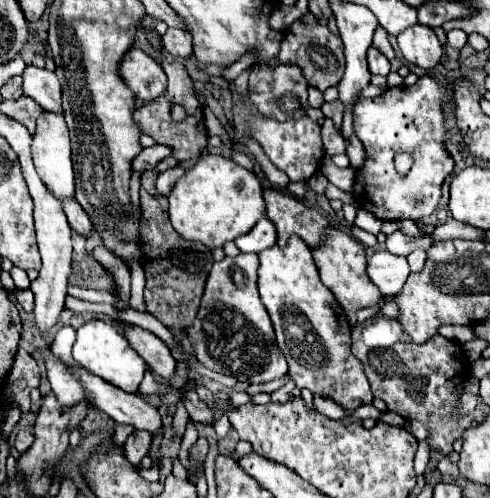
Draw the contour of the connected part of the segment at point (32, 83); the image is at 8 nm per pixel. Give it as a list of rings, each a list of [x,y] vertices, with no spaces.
[[[28,65],[22,73],[22,79],[24,79],[24,83],[22,83],[24,95],[32,97],[46,111],[56,113],[56,115],[64,115],[62,89],[60,89],[60,81],[54,75],[54,71]]]

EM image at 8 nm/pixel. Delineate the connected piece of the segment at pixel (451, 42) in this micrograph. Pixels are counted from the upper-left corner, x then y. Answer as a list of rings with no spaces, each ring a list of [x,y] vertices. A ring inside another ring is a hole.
[[[454,29],[454,31],[450,31],[448,33],[448,41],[446,41],[446,45],[448,47],[454,47],[454,49],[462,49],[464,45],[466,45],[466,33],[464,31],[458,31],[458,29]]]

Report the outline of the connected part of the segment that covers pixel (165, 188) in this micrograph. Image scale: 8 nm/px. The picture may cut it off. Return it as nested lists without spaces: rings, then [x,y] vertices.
[[[174,167],[174,169],[168,169],[168,171],[160,173],[158,179],[156,179],[156,193],[158,195],[168,195],[172,191],[178,175],[182,175],[182,173],[184,173],[182,167]]]

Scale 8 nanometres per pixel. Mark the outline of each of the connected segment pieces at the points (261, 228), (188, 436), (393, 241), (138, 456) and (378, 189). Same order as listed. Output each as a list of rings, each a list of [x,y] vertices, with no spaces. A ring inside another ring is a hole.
[[[262,217],[254,225],[254,229],[250,229],[246,235],[240,235],[234,243],[238,245],[238,249],[242,253],[260,253],[260,251],[264,251],[276,243],[274,225],[266,217]]]
[[[190,420],[186,427],[186,433],[184,434],[184,437],[182,439],[182,443],[178,455],[178,458],[180,459],[182,465],[187,470],[188,476],[190,476],[190,462],[188,459],[188,451],[190,447],[192,447],[192,445],[197,441],[198,437],[199,437],[198,431],[193,421]]]
[[[396,231],[396,233],[388,235],[388,239],[386,239],[388,251],[390,251],[390,253],[394,253],[394,255],[402,255],[402,257],[410,255],[410,253],[412,253],[414,249],[418,249],[418,247],[428,249],[432,243],[434,243],[434,241],[432,241],[432,239],[428,239],[428,237],[416,239],[416,237],[408,237],[408,235],[400,233],[400,231]]]
[[[134,431],[134,433],[126,439],[124,455],[128,457],[130,463],[140,465],[142,457],[148,453],[150,443],[152,443],[152,433],[146,433],[146,431]]]
[[[424,75],[412,87],[390,87],[378,97],[360,99],[358,107],[354,107],[354,131],[368,153],[366,165],[356,173],[356,205],[382,221],[428,217],[440,201],[440,187],[455,167],[444,147],[450,133],[442,115],[442,91],[436,79]],[[433,149],[444,155],[438,155]],[[402,151],[408,151],[414,157],[408,175],[400,175],[394,169],[394,157]]]

